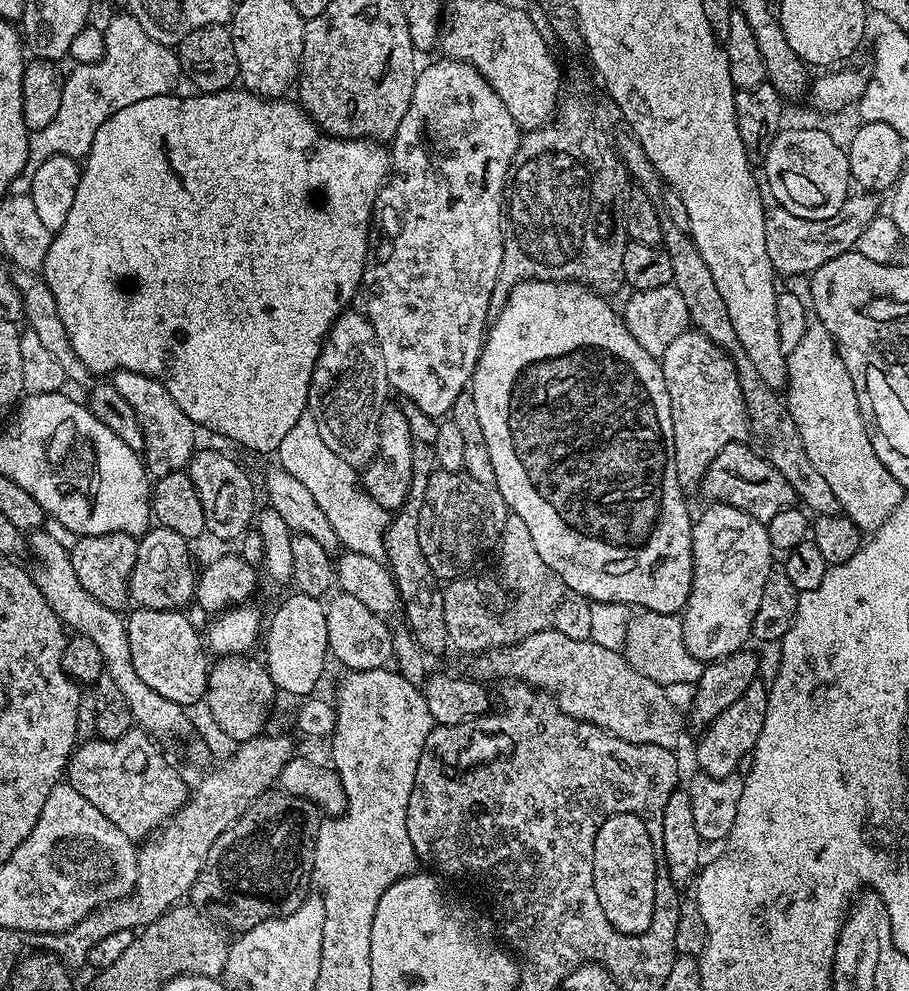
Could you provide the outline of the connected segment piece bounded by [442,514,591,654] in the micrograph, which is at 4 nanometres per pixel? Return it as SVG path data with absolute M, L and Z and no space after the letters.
M508 515L506 526L502 526L499 552L500 572L504 575L505 586L512 591L512 609L505 616L492 616L491 610L484 605L479 586L468 580L472 578L457 578L443 585L442 614L453 649L471 654L489 652L491 648L505 648L507 644L522 642L530 634L542 630L558 630L566 634L566 638L589 639L591 603L582 594L570 590L570 586L542 562L522 518Z

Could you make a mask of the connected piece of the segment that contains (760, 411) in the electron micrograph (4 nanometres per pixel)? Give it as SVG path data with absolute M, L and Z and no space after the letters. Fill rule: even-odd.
M661 219L662 247L664 253L670 258L670 270L672 271L672 284L682 294L686 302L686 310L691 327L697 332L706 334L710 342L714 342L725 352L732 365L736 367L738 382L742 390L742 398L748 415L748 439L747 443L790 486L794 486L794 494L797 501L809 513L816 516L834 516L840 512L838 498L834 498L834 490L814 470L814 462L806 455L806 446L802 446L802 438L798 434L798 426L794 426L794 418L788 412L788 405L775 390L766 386L762 378L758 378L758 370L754 370L754 362L746 358L746 350L742 350L742 342L738 342L738 334L734 334L734 326L730 322L730 314L726 314L726 302L722 302L722 294L718 294L718 286L714 286L714 277L710 275L710 269L706 262L702 262L702 254L698 254L698 246L694 246L691 236L687 232L678 230L667 219ZM780 396L780 398L779 398Z

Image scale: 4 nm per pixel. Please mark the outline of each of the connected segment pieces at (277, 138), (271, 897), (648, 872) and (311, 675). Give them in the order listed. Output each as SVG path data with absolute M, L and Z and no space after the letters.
M225 90L225 91L222 91L222 92L206 92L206 93L203 93L203 94L195 94L195 95L196 95L196 96L180 96L180 95L181 95L181 94L169 94L169 95L167 95L167 96L159 96L159 97L158 97L158 98L142 98L142 102L134 102L134 103L133 103L133 104L131 104L131 105L130 105L130 106L126 106L126 107L125 107L125 108L124 108L124 109L123 109L123 110L118 110L118 114L114 114L114 115L113 115L113 116L111 116L111 117L110 117L110 119L109 119L109 120L107 120L107 121L106 121L106 122L102 122L102 126L98 126L98 134L94 134L94 142L93 142L93 143L92 143L92 145L91 145L91 146L90 146L90 150L89 150L89 151L88 151L88 155L87 155L87 157L86 157L86 159L85 159L85 160L84 160L84 161L83 161L83 164L82 164L82 171L81 171L81 174L80 174L80 181L79 181L79 182L78 182L78 194L74 194L74 206L70 206L70 214L69 214L69 215L68 215L68 217L66 217L66 226L62 226L62 230L58 230L58 231L57 231L57 232L56 232L56 233L54 233L54 235L53 235L53 238L52 238L52 241L51 241L51 242L50 242L50 244L49 244L49 250L47 250L47 251L46 251L46 258L45 258L45 260L44 260L44 267L43 267L43 269L42 269L42 279L44 279L44 280L45 280L45 282L46 282L46 283L48 283L48 285L49 285L49 286L50 286L50 294L54 294L54 302L58 302L58 314L60 314L60 315L61 315L61 316L62 316L62 326L64 326L64 327L65 327L65 328L66 328L66 334L67 334L67 335L68 335L68 338L69 338L69 340L70 340L70 346L72 346L72 347L73 347L73 348L74 348L74 354L78 354L78 358L80 358L80 359L81 359L81 360L82 360L82 362L83 362L83 363L84 363L84 365L85 365L85 366L87 366L87 367L88 367L88 371L89 371L89 372L91 372L91 373L93 373L93 374L99 374L99 372L105 372L105 374L111 374L111 373L113 373L113 372L118 372L118 371L120 371L120 370L134 370L134 371L135 371L135 372L137 372L137 373L138 373L138 374L146 374L146 375L147 375L147 376L149 376L149 377L150 377L150 378L154 378L154 379L155 379L155 380L157 380L157 381L158 381L158 382L162 382L162 386L166 386L166 390L170 390L170 398L174 398L174 402L178 402L178 410L182 410L182 414L186 414L186 418L190 418L190 419L191 419L191 420L193 420L193 421L194 421L194 423L195 423L195 424L196 424L196 427L197 427L197 429L200 429L200 430L203 430L203 431L204 431L204 428L205 428L205 430L206 430L206 431L208 431L208 432L217 432L217 434L218 434L218 435L220 435L220 436L225 436L225 438L226 438L226 439L228 439L228 440L233 440L233 442L234 442L234 443L236 443L236 444L241 444L241 446L242 446L242 447L244 447L244 448L272 448L272 450L278 450L278 449L279 449L279 448L280 448L280 447L281 447L281 446L282 446L282 438L286 438L286 433L287 433L287 432L289 432L289 431L290 431L290 429L292 429L292 428L293 428L293 426L294 426L294 422L298 422L298 418L299 418L299 417L300 417L300 416L301 416L301 414L303 414L303 412L305 412L305 410L306 410L306 409L307 409L307 407L308 407L308 391L309 391L309 390L310 390L310 378L311 378L311 377L312 377L312 375L313 375L313 374L314 374L314 366L315 366L315 365L316 365L316 363L317 363L317 362L318 362L318 354L319 354L319 353L320 353L320 347L321 347L321 346L323 346L323 344L324 344L324 339L326 339L326 338L327 338L327 337L328 337L328 331L330 331L330 330L331 330L331 328L332 328L332 323L333 323L333 322L335 322L335 320L336 320L336 318L337 318L337 316L339 316L339 315L340 315L340 313L341 313L341 312L343 312L343 311L345 311L345 309L347 309L347 308L348 308L348 307L349 307L349 305L351 305L351 304L348 304L348 303L350 303L350 302L351 302L351 300L352 300L352 299L354 299L354 298L355 298L355 296L356 296L356 291L357 291L357 292L358 292L358 293L359 293L359 292L360 292L360 291L361 291L361 288L362 288L362 281L363 281L363 279L364 279L364 270L365 270L365 267L366 267L366 265L367 265L367 263L368 263L368 254L369 254L369 251L370 251L370 225L371 225L371 223L372 223L372 207L373 207L373 206L374 206L374 202L375 202L375 201L376 201L376 196L377 196L377 194L379 194L379 193L380 193L380 189L381 189L381 188L383 188L383 187L384 187L384 181L385 181L385 180L387 180L387 178L388 178L388 173L389 173L389 171L390 171L390 152L389 152L389 149L388 149L388 148L387 148L387 147L385 147L385 145L384 145L384 144L383 144L383 143L380 143L380 142L377 142L377 141L375 141L375 140L342 140L342 139L340 139L340 137L339 137L339 136L330 136L330 135L328 135L328 133L326 133L326 132L323 132L323 130L322 130L322 129L321 129L321 128L320 128L320 127L318 127L318 125L316 125L316 124L315 124L315 122L314 122L314 121L313 121L313 120L311 120L311 118L310 118L310 117L308 117L308 113L307 113L307 112L305 112L305 111L304 111L304 109L303 109L303 108L301 108L301 107L300 107L300 105L299 105L299 103L296 103L296 102L293 102L293 101L292 101L292 104L291 104L291 102L290 102L290 101L288 101L288 98L265 98L265 97L263 97L263 96L255 96L255 94L253 94L253 92L250 92L250 91L247 91L247 90L239 90L239 91L240 91L240 92L236 92L236 91L237 91L237 90Z
M269 790L261 794L239 818L210 846L206 862L198 874L190 893L193 905L205 906L209 917L233 933L239 934L279 916L289 916L302 906L313 883L314 850L322 812L305 797L283 790Z
M614 812L594 838L594 894L602 906L602 914L627 936L642 934L654 918L654 882L658 879L658 866L654 862L654 842L646 830L646 822L629 812Z
M293 591L284 600L284 608L276 612L272 621L267 621L268 658L266 665L270 678L275 680L277 689L289 692L292 696L304 698L309 695L308 688L316 684L316 679L324 672L324 656L329 655L327 640L327 618L325 605L315 596L307 596Z

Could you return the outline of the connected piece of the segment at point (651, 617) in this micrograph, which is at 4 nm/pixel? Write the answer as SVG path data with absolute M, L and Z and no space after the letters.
M644 610L633 615L622 651L634 670L663 687L681 682L695 685L700 680L705 665L705 661L694 658L694 654L686 650L684 622L676 614L658 614Z

